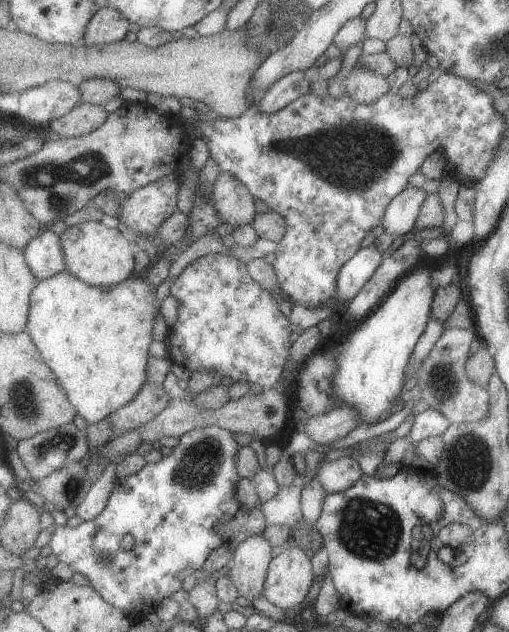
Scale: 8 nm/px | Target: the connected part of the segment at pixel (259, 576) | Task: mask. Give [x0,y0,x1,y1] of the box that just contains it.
[229,533,273,602]

